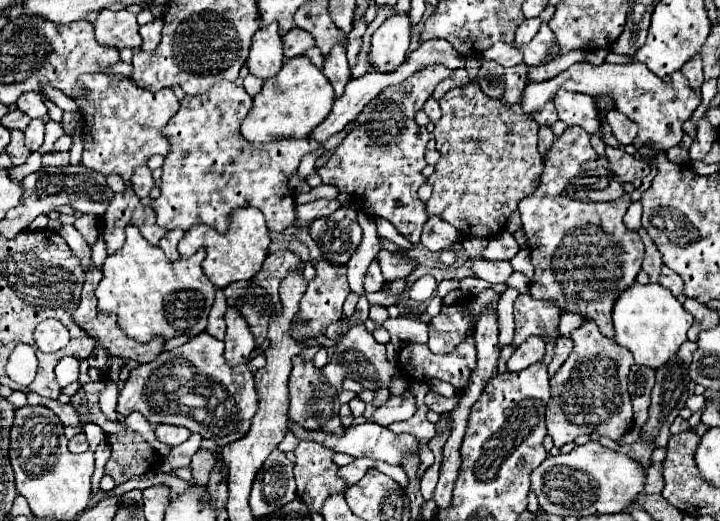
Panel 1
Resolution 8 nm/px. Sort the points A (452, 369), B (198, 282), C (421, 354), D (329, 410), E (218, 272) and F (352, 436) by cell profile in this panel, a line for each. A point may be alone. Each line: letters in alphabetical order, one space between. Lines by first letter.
A C
B
D
E
F

